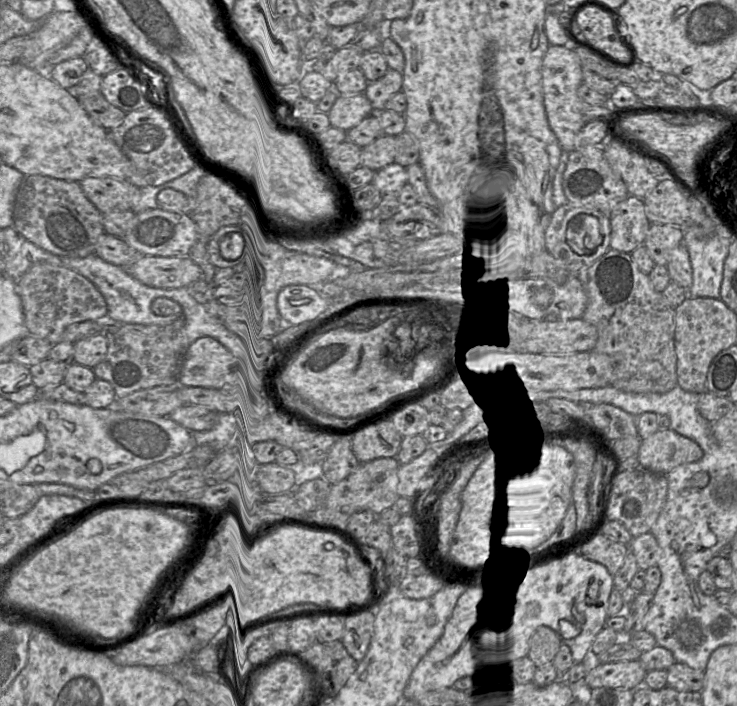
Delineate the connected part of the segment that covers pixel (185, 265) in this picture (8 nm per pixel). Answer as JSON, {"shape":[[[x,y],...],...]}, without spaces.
{"shape":[[[141,255],[126,270],[143,284],[163,289],[187,287],[202,277],[202,269],[188,256]]]}

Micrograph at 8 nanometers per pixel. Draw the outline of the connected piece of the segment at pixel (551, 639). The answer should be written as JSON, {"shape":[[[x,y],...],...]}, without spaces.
{"shape":[[[539,627],[526,645],[526,659],[535,667],[552,664],[561,647],[558,635],[548,627]]]}

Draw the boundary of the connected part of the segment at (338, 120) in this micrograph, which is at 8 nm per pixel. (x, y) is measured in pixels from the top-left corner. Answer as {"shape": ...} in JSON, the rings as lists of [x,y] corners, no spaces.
{"shape":[[[364,94],[339,95],[328,117],[331,127],[347,132],[373,113],[371,102]]]}

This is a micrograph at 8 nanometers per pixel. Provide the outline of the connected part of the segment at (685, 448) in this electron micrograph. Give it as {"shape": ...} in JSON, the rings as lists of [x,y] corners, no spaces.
{"shape":[[[669,427],[642,439],[637,457],[642,469],[667,474],[679,465],[693,463],[703,456],[701,447]]]}

